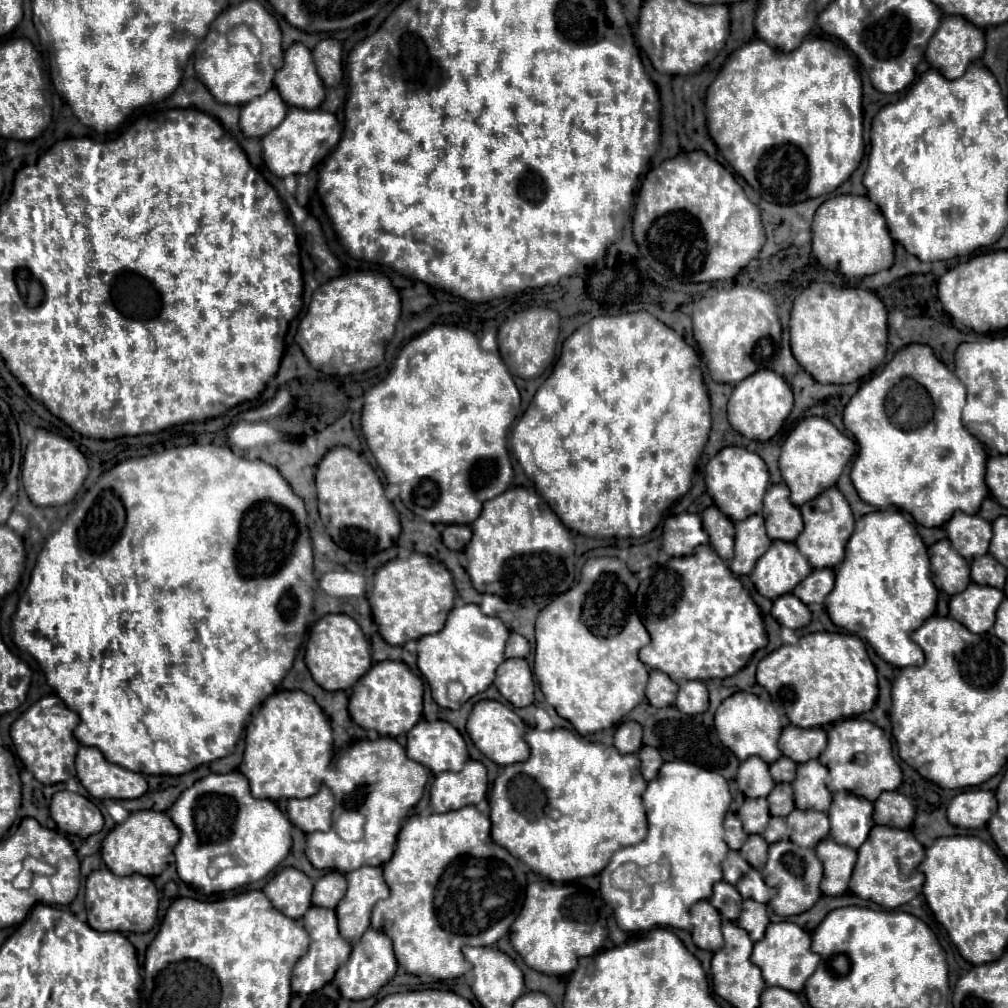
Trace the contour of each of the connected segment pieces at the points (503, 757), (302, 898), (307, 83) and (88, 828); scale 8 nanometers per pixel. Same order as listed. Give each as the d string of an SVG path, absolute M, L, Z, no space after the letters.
M496 700L476 702L476 706L474 706L474 710L468 718L466 730L468 730L470 738L474 740L476 748L500 766L508 766L508 764L514 764L514 762L524 762L530 754L530 748L526 746L526 740L522 738L526 734L526 724L522 722L520 716L516 716L502 702L496 702Z
M284 868L264 886L264 894L282 914L298 920L312 906L312 880L296 868Z
M300 42L286 50L284 66L278 70L274 86L290 106L312 110L324 100L324 84L316 72L312 54Z
M68 790L56 792L50 802L50 816L58 830L64 834L74 834L88 838L102 830L104 816L86 796Z

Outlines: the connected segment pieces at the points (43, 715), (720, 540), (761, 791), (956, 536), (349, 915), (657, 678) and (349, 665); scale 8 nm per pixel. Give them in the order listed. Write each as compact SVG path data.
M44 696L34 702L10 728L12 742L16 746L16 754L24 762L24 766L36 776L42 784L56 784L66 782L68 778L76 776L74 758L78 752L78 740L74 738L74 728L78 726L80 718L76 712L66 708L66 704L56 696Z
M710 506L702 512L702 526L718 556L730 560L734 556L734 524L730 518L726 518L716 506Z
M748 758L742 762L736 774L736 782L738 788L750 798L768 796L774 788L774 780L768 774L768 764L762 762L762 758Z
M956 512L946 524L946 536L960 556L972 560L976 556L988 554L992 528L990 522L980 518L978 514L970 516L964 512Z
M362 866L346 874L348 892L336 906L340 934L354 946L370 928L370 912L374 904L388 898L388 886L382 878L382 868Z
M652 670L650 672L650 682L646 688L646 698L654 708L664 708L664 706L672 706L676 700L676 692L678 686L674 680L670 680L666 674L662 674L660 670Z
M326 614L310 630L306 644L306 666L324 690L348 690L372 666L370 644L362 628L346 614Z

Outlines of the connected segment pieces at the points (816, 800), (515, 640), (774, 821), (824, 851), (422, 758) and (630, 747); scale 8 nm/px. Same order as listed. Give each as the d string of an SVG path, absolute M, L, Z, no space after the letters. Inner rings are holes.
M810 760L804 764L798 764L796 778L792 782L794 788L794 802L800 810L818 810L826 812L832 802L832 794L826 788L826 766L822 766L818 760Z
M512 632L506 642L506 658L526 658L530 652L530 644L524 636Z
M770 818L770 826L762 834L762 838L772 844L772 842L778 842L778 840L784 840L786 836L788 836L786 820L784 818Z
M832 838L822 840L816 846L816 854L824 864L824 878L820 890L828 896L838 896L848 890L852 868L856 864L856 850L836 844Z
M420 720L408 732L406 754L430 768L434 774L462 770L468 760L468 748L462 734L446 720Z
M626 720L618 724L614 734L614 746L622 754L634 754L642 748L642 726L634 720Z

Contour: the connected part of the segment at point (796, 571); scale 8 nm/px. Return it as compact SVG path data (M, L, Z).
M772 542L770 550L758 558L758 566L752 570L750 580L762 596L774 600L792 592L810 572L812 568L806 562L806 556L800 554L794 542Z

